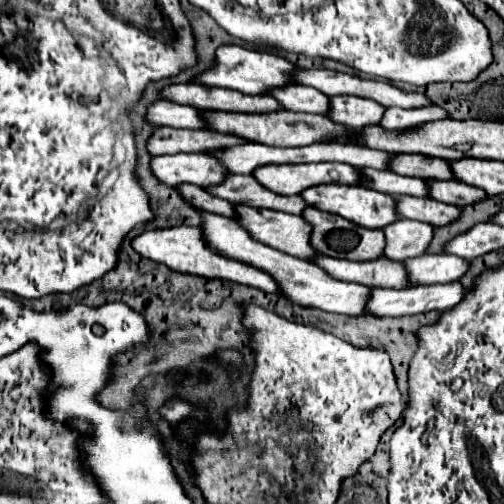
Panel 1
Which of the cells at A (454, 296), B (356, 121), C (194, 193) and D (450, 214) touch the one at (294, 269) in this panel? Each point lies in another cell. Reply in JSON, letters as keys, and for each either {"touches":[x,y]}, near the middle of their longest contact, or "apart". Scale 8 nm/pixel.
{"A":{"touches":[368,302]},"B":"apart","C":{"touches":[218,214]},"D":"apart"}

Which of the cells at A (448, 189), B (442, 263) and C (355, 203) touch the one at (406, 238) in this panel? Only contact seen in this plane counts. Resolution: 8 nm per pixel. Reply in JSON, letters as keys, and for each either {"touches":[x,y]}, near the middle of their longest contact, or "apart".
{"A":"apart","B":{"touches":[414,257]},"C":{"touches":[391,223]}}

